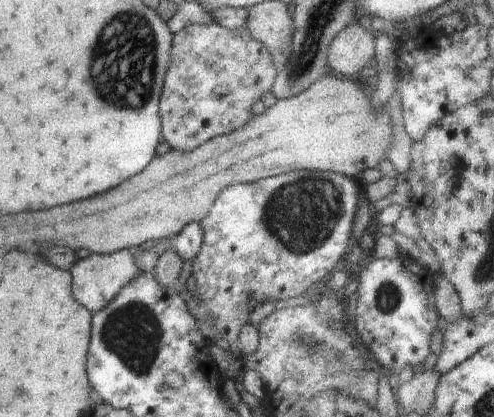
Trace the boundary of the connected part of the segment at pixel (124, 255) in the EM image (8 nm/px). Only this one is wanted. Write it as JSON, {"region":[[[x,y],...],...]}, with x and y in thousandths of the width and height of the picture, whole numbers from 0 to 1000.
{"region":[[[265,595],[221,612],[184,609],[170,621],[156,624],[140,655],[146,664],[144,698],[148,698],[148,712],[184,753],[200,751],[204,741],[213,741],[225,722],[233,722],[237,703],[253,683],[261,683],[265,674],[273,674],[273,664],[285,659],[281,640],[273,635],[273,612],[269,612]]]}

